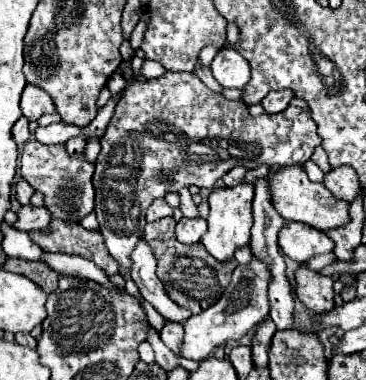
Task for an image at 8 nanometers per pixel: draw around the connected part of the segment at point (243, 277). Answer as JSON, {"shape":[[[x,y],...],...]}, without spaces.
{"shape":[[[257,258],[251,260],[249,272],[245,272],[245,266],[239,264],[233,272],[231,284],[227,286],[223,296],[215,302],[215,306],[203,310],[201,314],[191,316],[189,320],[185,320],[185,324],[183,324],[185,334],[183,334],[179,354],[183,358],[201,362],[221,344],[225,344],[229,340],[239,340],[251,328],[255,328],[265,316],[269,316],[269,296],[267,296],[269,280],[271,280],[271,274],[267,272],[267,266],[263,262],[259,262]]]}

